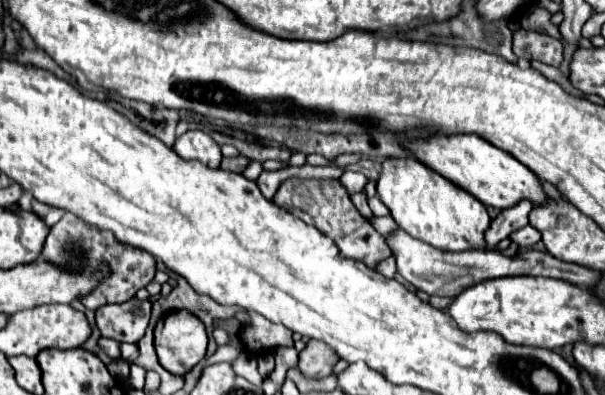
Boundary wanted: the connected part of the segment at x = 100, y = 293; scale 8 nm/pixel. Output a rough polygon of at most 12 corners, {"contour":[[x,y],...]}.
{"contour":[[66,213],[42,257],[72,273],[112,273],[80,299],[124,303],[154,279],[156,259]]}

